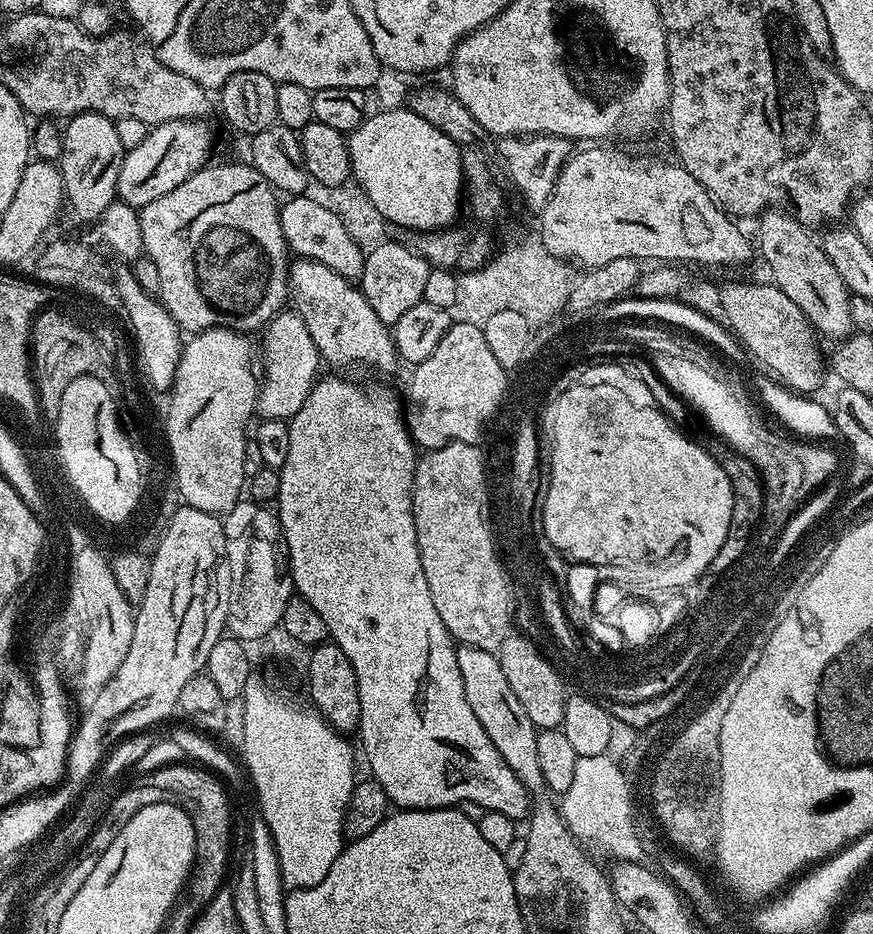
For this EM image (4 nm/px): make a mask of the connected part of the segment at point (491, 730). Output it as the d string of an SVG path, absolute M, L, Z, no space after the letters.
M460 644L456 649L456 657L458 674L462 674L462 690L466 690L466 702L470 702L470 710L478 714L478 722L482 722L482 730L486 730L486 738L494 742L506 766L514 770L516 777L523 782L525 789L531 795L532 792L536 796L545 795L542 765L538 763L536 741L538 729L530 722L522 702L518 702L510 682L506 682L506 674L502 674L499 655L469 644Z

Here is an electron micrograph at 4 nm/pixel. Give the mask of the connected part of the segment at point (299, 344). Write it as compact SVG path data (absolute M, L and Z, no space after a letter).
M281 310L273 320L268 321L262 335L264 372L262 368L256 393L256 412L266 420L289 421L294 414L298 414L298 410L302 410L302 402L306 402L321 375L320 351L314 346L314 338L310 338L310 330L306 330L306 322L302 322L295 310Z

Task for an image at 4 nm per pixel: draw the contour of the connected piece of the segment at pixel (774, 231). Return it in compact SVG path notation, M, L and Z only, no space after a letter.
M770 208L761 212L758 223L760 223L758 256L761 256L768 263L768 268L772 271L771 283L780 288L782 294L786 294L786 298L790 298L790 302L794 302L800 307L802 314L806 314L806 318L821 337L843 338L849 335L854 328L850 314L850 302L848 301L850 293L848 287L842 282L842 278L838 278L838 270L834 270L830 258L826 258L826 254L820 248L819 239L815 235L812 237L808 233L811 231L805 225L799 224L789 212L778 208Z

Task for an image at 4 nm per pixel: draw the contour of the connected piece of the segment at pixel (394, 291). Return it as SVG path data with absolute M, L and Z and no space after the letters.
M383 242L373 252L369 251L364 257L364 269L358 278L358 287L364 293L366 302L374 309L374 314L386 325L393 325L406 314L406 310L418 306L423 299L423 291L429 272L429 264L400 246L391 242Z

